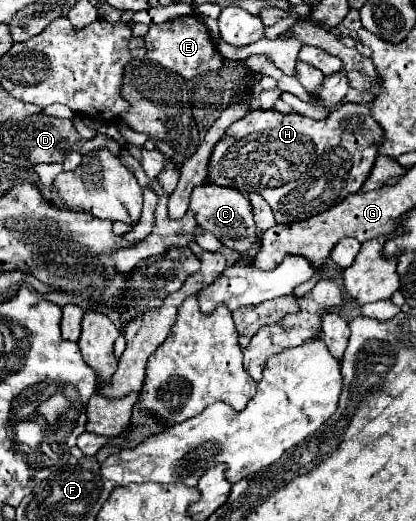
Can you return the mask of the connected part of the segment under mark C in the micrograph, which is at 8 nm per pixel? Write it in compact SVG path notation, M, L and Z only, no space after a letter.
M203 184L193 190L189 208L197 216L197 224L209 232L213 232L227 248L243 254L255 246L255 242L261 238L257 234L257 226L253 220L253 206L251 202L237 192L235 188L225 188L217 184Z

